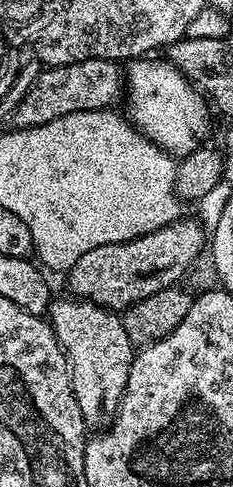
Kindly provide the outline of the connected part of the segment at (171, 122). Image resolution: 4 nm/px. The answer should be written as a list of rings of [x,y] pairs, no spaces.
[[[134,59],[128,62],[127,68],[124,70],[127,101],[129,97],[127,117],[138,131],[144,133],[146,139],[153,141],[160,149],[164,149],[174,158],[182,159],[200,148],[206,140],[204,137],[205,132],[209,129],[210,106],[201,90],[191,84],[175,66],[170,65],[168,60],[153,60],[157,59]]]

